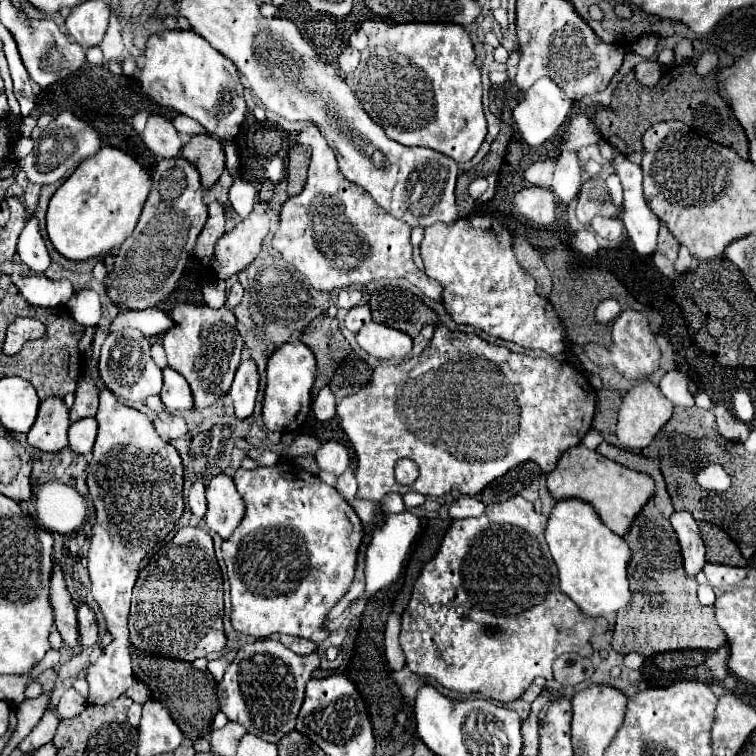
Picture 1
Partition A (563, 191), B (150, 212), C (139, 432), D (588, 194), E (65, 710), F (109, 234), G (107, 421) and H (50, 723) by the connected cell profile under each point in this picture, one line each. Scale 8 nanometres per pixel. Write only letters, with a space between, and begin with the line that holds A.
A
B
C G
D
E
F
H

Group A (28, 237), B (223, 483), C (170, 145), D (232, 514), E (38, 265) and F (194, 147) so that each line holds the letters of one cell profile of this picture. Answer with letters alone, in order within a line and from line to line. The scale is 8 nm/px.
A E
B D
C
F

